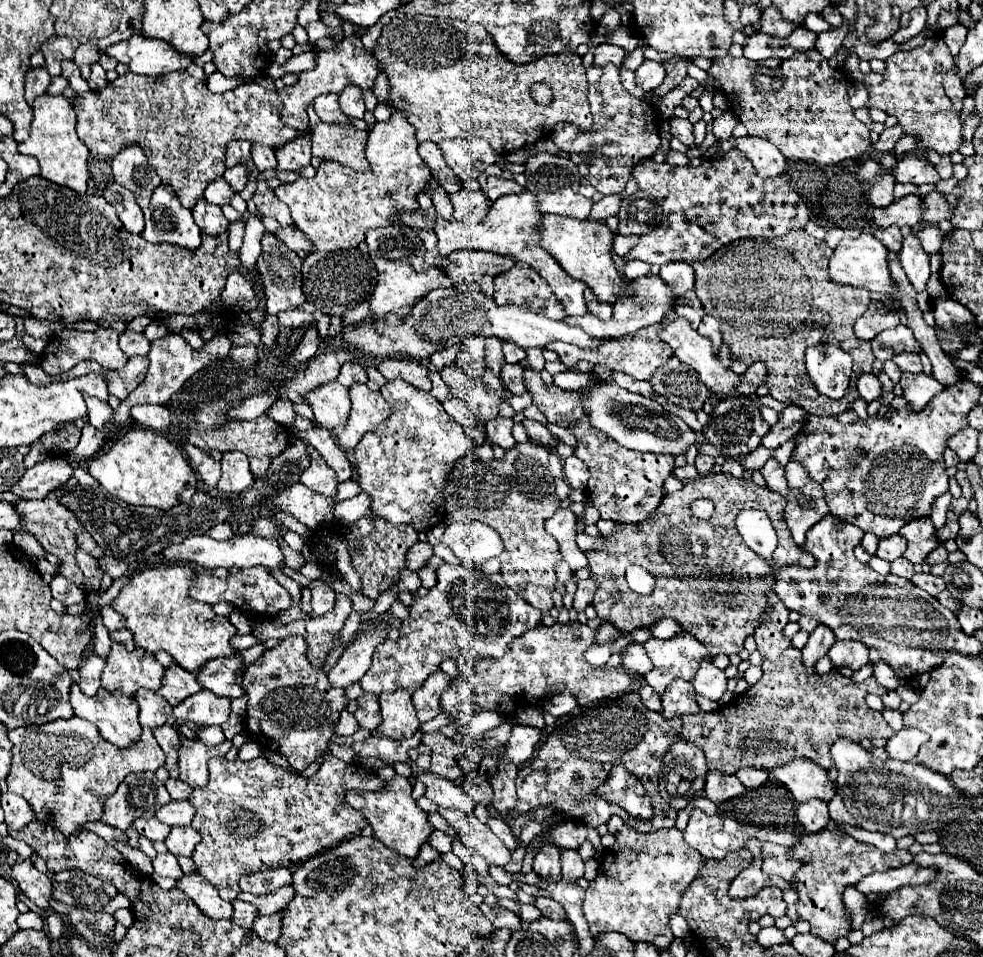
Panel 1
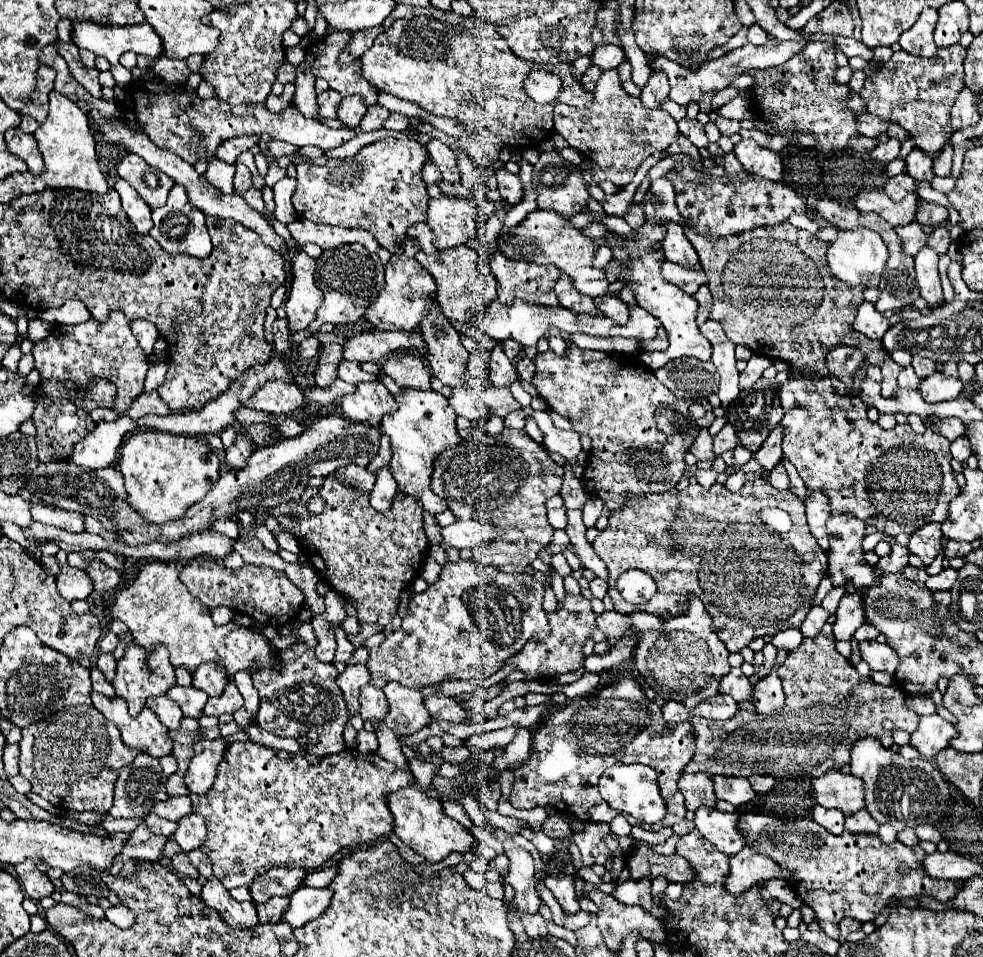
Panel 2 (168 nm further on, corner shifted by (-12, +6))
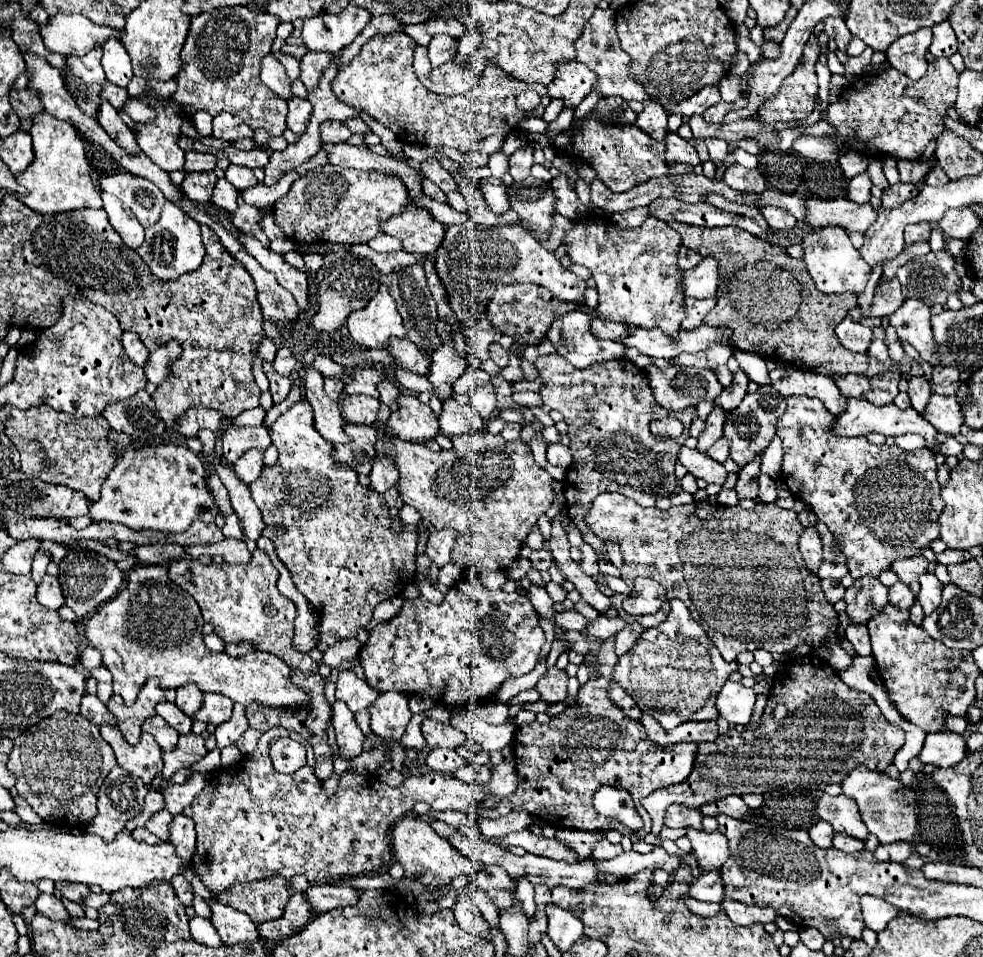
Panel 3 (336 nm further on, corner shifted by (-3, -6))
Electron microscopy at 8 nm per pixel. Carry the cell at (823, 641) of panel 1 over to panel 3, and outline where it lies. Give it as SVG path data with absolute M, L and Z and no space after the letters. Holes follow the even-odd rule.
M866 575L854 579L854 583L846 589L844 595L846 613L850 623L866 625L872 615L878 615L888 605L888 587L884 587L876 577Z

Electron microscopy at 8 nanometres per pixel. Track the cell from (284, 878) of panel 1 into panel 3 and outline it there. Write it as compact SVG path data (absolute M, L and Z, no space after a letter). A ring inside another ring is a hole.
M272 875L256 883L244 883L244 885L236 883L236 887L222 891L216 897L216 901L246 913L258 925L272 919L280 919L280 915L284 915L288 899L294 893L306 891L308 887L310 883L308 879L304 879L304 875L294 875L292 879Z

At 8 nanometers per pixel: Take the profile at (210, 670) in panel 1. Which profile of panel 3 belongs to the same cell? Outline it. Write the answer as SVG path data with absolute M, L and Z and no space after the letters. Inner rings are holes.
M184 685L176 689L176 705L192 719L202 705L202 691L196 685Z

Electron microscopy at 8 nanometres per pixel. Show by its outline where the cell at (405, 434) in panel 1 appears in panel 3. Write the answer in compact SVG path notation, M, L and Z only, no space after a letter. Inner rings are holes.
M398 395L398 411L384 425L386 437L426 443L438 435L438 417L414 395Z

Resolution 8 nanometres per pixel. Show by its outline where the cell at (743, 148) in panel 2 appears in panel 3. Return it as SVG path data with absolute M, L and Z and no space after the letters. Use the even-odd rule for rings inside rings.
M738 163L730 165L726 171L724 171L724 177L722 181L736 189L736 191L748 191L748 193L762 193L766 189L766 179L764 175L758 171L758 169L746 169Z

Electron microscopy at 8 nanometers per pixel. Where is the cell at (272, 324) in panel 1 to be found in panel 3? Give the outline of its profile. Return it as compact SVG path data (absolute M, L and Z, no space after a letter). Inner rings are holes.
M264 363L264 371L266 371L268 381L270 381L270 395L272 395L272 401L274 401L274 405L278 405L278 403L282 403L282 401L288 397L292 383L290 383L288 377L280 377L280 375L274 371L272 363Z

